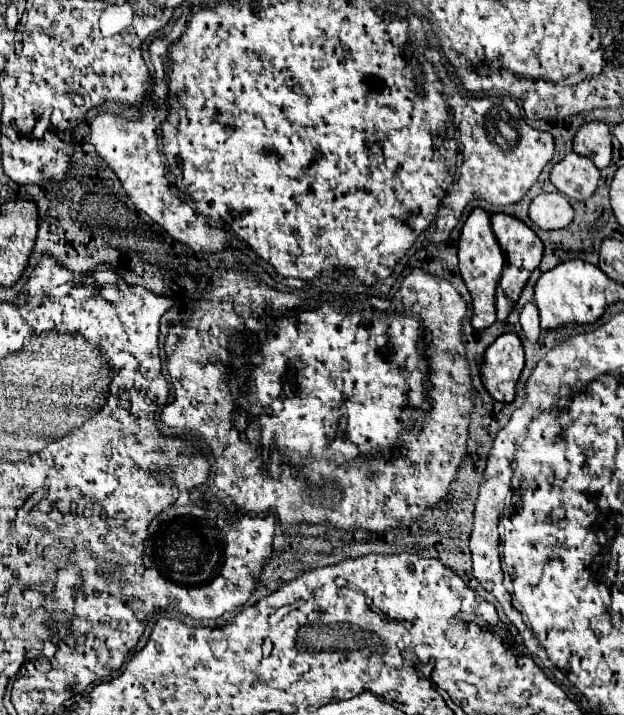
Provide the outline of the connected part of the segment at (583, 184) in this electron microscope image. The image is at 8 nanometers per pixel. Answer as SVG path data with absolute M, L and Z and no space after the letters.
M575 152L567 154L551 170L551 182L555 188L575 200L587 200L595 192L599 178L601 172L593 160Z

